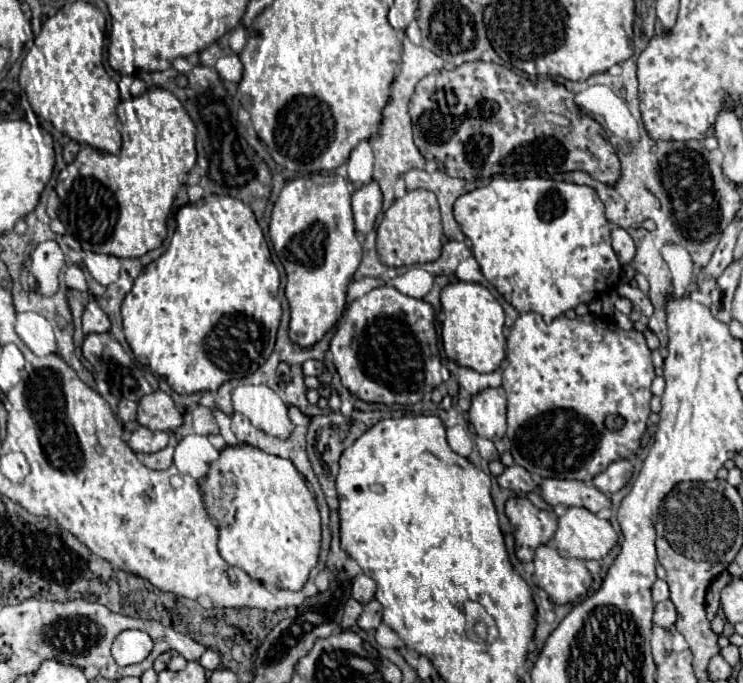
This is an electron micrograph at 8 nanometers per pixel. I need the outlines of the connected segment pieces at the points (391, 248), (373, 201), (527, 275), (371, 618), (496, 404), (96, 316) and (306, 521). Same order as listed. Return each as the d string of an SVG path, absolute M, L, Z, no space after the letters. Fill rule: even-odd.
M409 190L403 198L397 198L391 208L385 212L381 224L377 226L377 254L385 266L411 266L411 264L425 264L437 260L441 254L441 216L439 204L433 192L429 190Z
M375 180L369 184L363 184L357 188L351 196L353 216L355 216L355 228L359 234L367 234L373 230L377 214L381 212L381 188Z
M497 176L487 186L459 196L453 206L453 216L463 234L473 242L471 250L485 280L521 314L537 312L545 322L551 322L579 304L589 304L621 280L621 264L611 246L605 206L591 186L541 176L515 180Z
M371 600L363 606L363 612L359 616L359 626L363 630L375 630L381 624L381 604L377 604L377 600Z
M485 388L471 398L469 422L475 432L489 440L499 440L505 436L505 390L503 388Z
M89 296L89 302L85 304L85 310L83 310L83 332L85 334L89 334L89 332L107 332L109 326L111 326L109 318L99 308L95 296Z
M249 444L227 446L219 458L209 464L207 476L201 480L201 496L207 514L217 520L219 554L227 564L245 570L253 580L267 582L277 588L301 590L305 586L307 576L319 558L321 522L315 496L291 460L267 454Z

